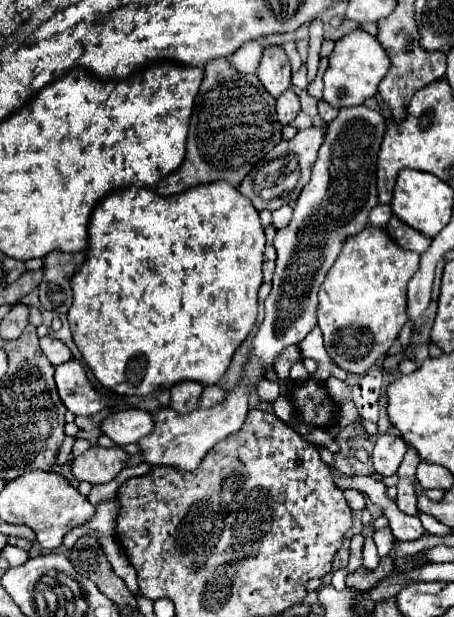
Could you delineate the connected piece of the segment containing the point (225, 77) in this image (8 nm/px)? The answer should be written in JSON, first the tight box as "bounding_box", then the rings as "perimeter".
{"bounding_box":[156,58,282,196],"perimeter":[[[228,58],[210,60],[204,66],[204,82],[194,102],[186,158],[178,170],[156,184],[156,192],[168,196],[216,180],[238,186],[252,166],[282,140],[282,124],[278,122],[274,104],[276,100],[268,94],[256,74],[234,70]]]}

